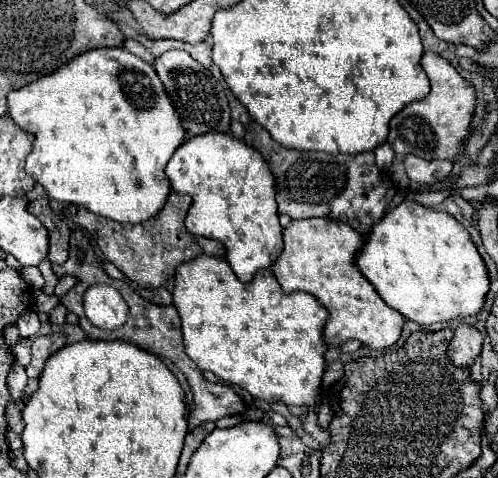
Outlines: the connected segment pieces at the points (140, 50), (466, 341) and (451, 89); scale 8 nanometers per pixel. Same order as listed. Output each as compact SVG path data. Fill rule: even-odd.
M131 42L131 44L125 44L125 48L129 50L129 52L133 52L135 56L139 56L139 58L143 58L145 62L149 62L149 64L153 64L155 62L155 56L141 44L141 42Z
M461 324L455 328L455 334L447 348L447 358L459 366L469 368L481 352L481 334L477 328L469 324Z
M425 52L421 58L421 66L429 76L431 94L419 102L411 102L391 120L391 130L387 142L395 152L395 160L391 164L391 178L399 188L409 186L409 178L403 174L403 158L419 156L425 160L449 160L455 162L465 154L465 142L469 138L471 120L475 114L475 88L467 82L445 58L437 58L435 52Z

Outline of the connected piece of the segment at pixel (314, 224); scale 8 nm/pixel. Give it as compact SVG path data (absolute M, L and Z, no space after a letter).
M307 218L293 220L283 232L283 240L285 248L273 264L273 274L285 292L309 292L329 308L325 342L331 348L345 340L359 340L373 350L381 350L397 342L405 318L377 296L375 286L357 268L355 258L363 248L363 236L357 230L345 222L329 218Z

